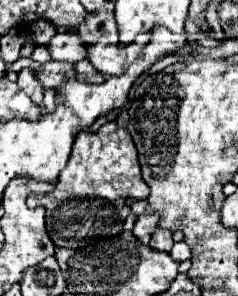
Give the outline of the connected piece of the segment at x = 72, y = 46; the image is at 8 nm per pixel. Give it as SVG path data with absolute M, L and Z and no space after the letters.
M64 33L64 35L54 35L48 51L52 55L52 59L56 61L68 61L68 63L78 63L82 59L88 57L86 51L86 43L82 43L78 33Z

